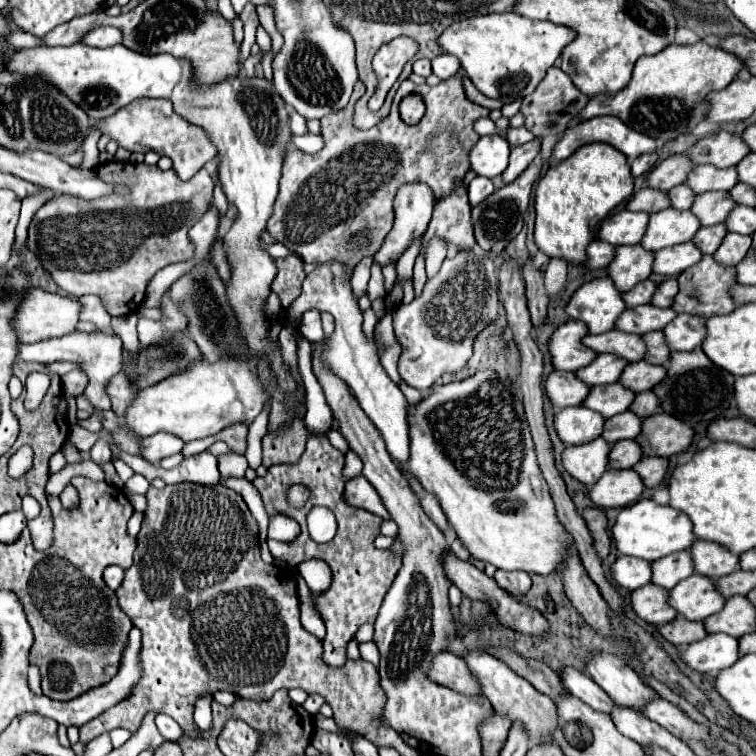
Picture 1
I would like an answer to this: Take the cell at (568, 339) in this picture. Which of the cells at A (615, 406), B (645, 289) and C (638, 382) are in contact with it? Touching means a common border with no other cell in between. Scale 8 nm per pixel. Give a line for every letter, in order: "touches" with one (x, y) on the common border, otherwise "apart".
A: apart
B: apart
C: apart

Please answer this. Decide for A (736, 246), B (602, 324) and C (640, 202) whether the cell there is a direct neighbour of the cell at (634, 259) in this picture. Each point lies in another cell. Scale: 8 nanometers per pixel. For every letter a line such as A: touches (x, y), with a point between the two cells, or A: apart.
A: apart
B: touches (614, 284)
C: apart

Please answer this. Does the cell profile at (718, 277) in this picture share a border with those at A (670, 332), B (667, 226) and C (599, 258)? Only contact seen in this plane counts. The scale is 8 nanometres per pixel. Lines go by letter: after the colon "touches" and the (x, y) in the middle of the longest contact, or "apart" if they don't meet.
A: touches (692, 314)
B: apart
C: apart

